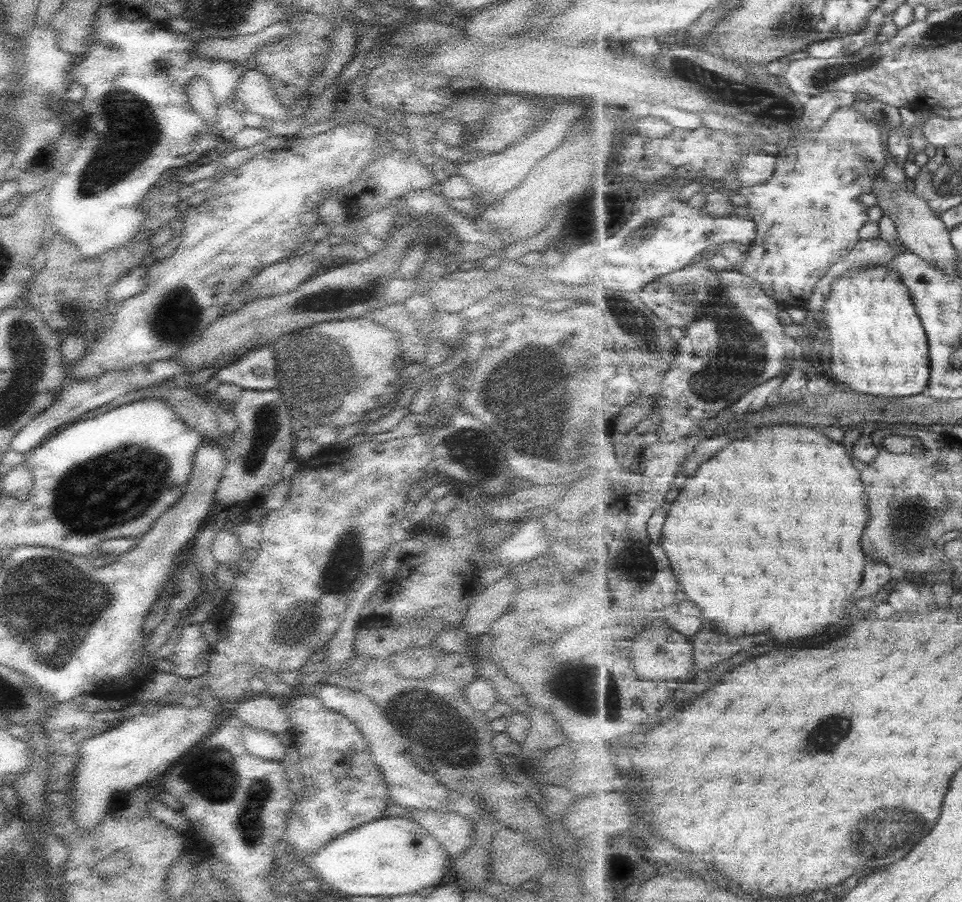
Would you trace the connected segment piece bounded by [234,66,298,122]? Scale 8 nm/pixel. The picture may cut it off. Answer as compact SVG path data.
M253 66L248 68L240 80L234 98L241 106L246 104L248 110L264 116L266 120L272 118L274 122L278 120L288 122L292 116L297 115L298 110L290 110L290 107L280 102L276 91L267 81L268 76L260 73Z

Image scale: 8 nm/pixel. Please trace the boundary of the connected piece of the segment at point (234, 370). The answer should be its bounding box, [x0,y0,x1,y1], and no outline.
[215,344,278,390]

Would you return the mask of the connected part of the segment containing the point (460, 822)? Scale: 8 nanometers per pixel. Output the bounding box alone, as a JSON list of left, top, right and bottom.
[407,810,474,859]

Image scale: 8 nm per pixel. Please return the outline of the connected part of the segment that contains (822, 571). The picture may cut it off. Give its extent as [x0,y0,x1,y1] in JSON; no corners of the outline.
[662,425,870,642]

